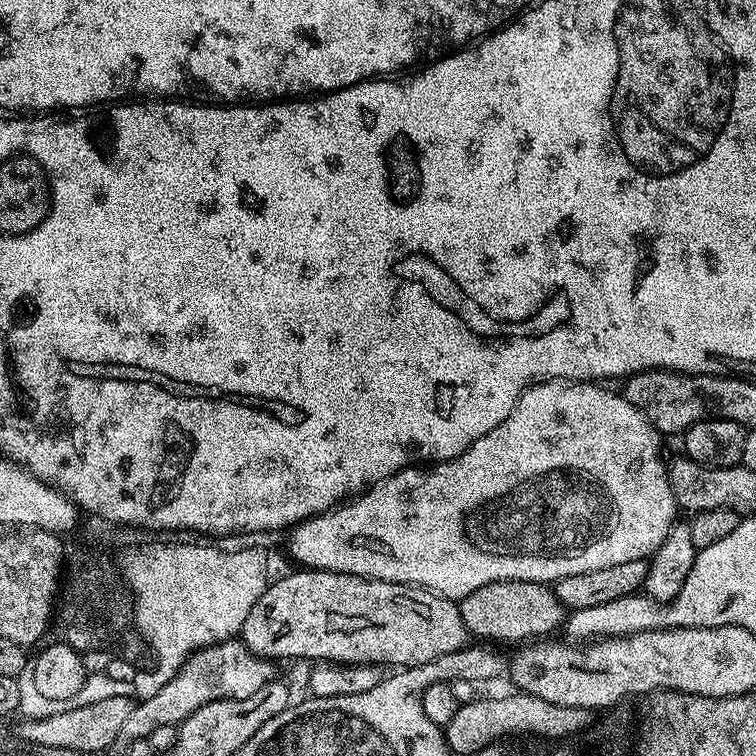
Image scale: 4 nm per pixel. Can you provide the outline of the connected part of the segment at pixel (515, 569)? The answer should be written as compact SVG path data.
M542 380L539 384L531 384L529 388L523 392L518 398L518 402L514 402L514 410L510 410L510 414L506 414L506 418L502 418L502 422L498 422L498 426L494 426L494 430L490 430L490 434L482 434L482 438L478 438L478 442L474 442L468 449L461 454L455 456L452 460L441 460L433 463L431 466L413 466L411 468L403 468L401 472L396 472L392 476L387 476L385 480L379 480L373 484L371 488L360 493L351 502L345 502L332 509L331 512L323 512L320 516L313 516L311 520L303 520L302 523L291 529L292 536L292 556L296 560L301 560L301 565L307 566L312 570L323 570L325 572L345 572L351 576L365 576L368 580L385 580L391 584L410 584L417 588L427 588L430 592L437 592L440 596L445 596L447 600L461 601L464 597L474 594L474 590L478 590L478 586L486 586L490 582L502 582L503 580L521 580L522 582L538 582L539 584L551 585L553 582L559 582L562 578L566 578L570 574L586 574L586 570L603 570L605 566L618 566L618 562L634 562L635 560L648 560L653 552L658 550L658 546L662 546L666 542L666 538L672 530L673 524L677 523L678 505L672 489L672 483L668 480L669 465L664 464L664 456L660 453L660 440L662 433L654 427L654 425L642 415L640 411L633 406L619 391L611 392L611 387L601 386L596 382L585 382L583 380Z

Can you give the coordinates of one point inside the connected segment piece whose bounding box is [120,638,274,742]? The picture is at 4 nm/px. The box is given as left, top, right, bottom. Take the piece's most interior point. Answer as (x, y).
(226, 670)

